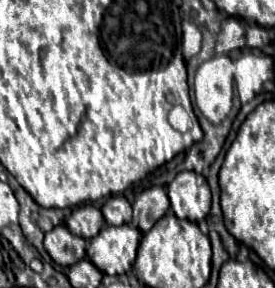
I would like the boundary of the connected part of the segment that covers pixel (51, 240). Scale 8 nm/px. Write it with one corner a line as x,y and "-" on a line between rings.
64,225
54,227
50,233
46,233
44,249
50,253
54,263
64,267
74,265
76,261
86,257
86,241
70,233
70,229

